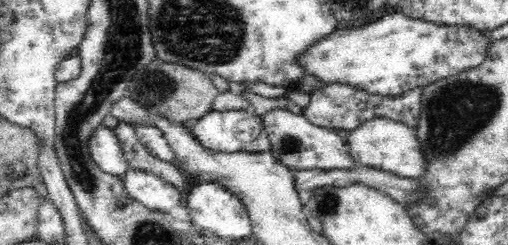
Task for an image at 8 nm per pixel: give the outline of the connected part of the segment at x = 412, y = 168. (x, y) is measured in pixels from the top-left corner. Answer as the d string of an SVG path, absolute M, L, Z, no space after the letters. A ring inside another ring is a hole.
M375 116L363 120L359 126L349 130L346 145L353 164L379 169L408 179L415 179L423 172L423 153L419 149L415 127L395 122L392 118Z

